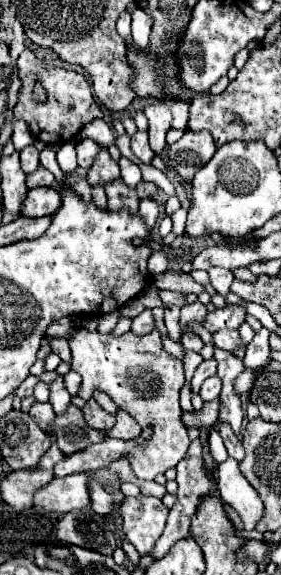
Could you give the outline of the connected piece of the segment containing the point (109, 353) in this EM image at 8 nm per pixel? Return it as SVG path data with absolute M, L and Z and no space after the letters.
M85 328L77 330L71 340L71 368L83 376L83 384L79 396L83 400L93 398L95 390L105 392L119 410L125 410L135 422L145 428L153 428L153 436L141 440L133 452L129 452L129 462L137 478L153 480L157 474L163 474L169 468L175 468L189 448L187 428L181 420L181 406L179 406L179 392L185 384L183 364L179 358L169 356L163 348L163 336L155 328L147 336L135 336L127 332L123 336L87 332Z

